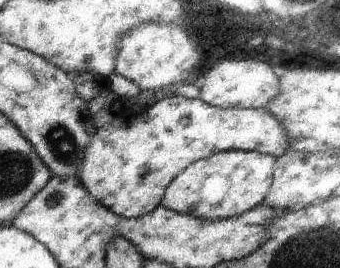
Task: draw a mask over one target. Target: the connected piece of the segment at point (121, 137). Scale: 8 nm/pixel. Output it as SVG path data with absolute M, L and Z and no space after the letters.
M172 96L157 101L147 111L131 118L118 115L116 123L97 128L79 155L77 177L84 189L106 209L122 217L142 217L161 205L168 184L196 160L228 150L255 151L279 158L288 151L289 137L286 132L282 124L264 108L224 109L208 105L199 97Z

